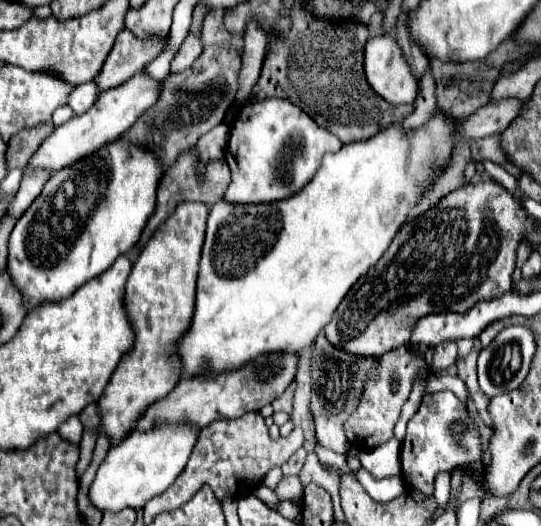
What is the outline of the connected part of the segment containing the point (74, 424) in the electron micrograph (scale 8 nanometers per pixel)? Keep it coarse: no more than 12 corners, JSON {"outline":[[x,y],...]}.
{"outline":[[70,417],[58,433],[78,445],[82,437],[82,423]]}

